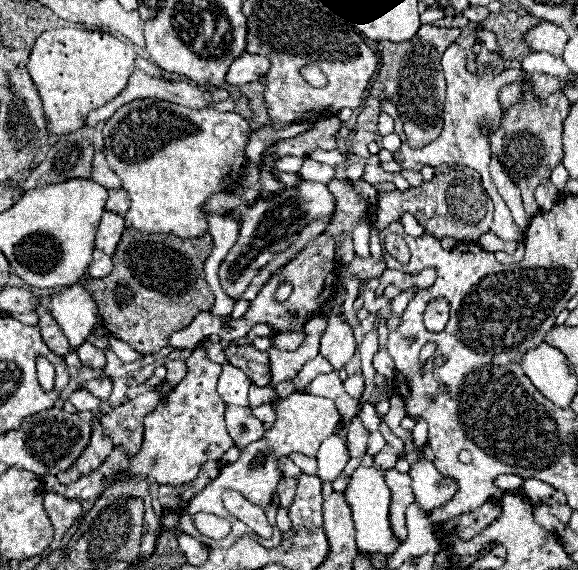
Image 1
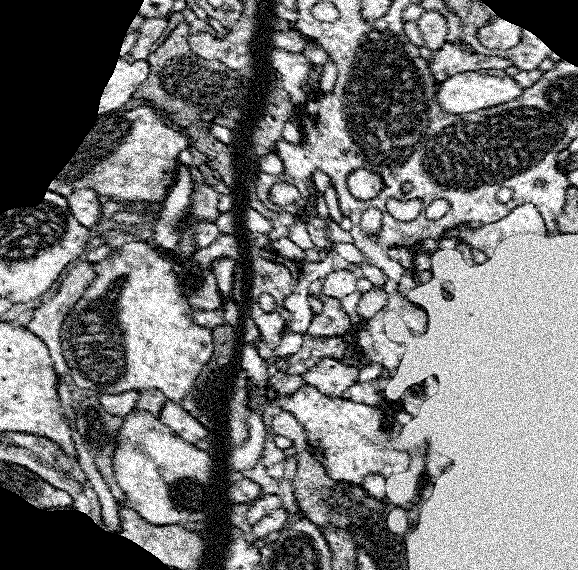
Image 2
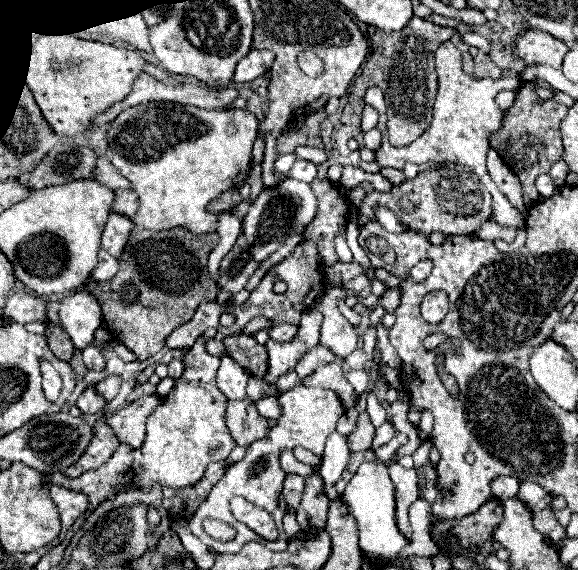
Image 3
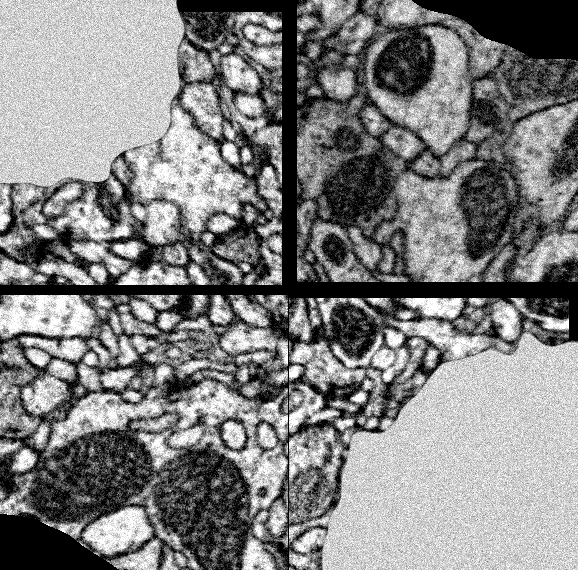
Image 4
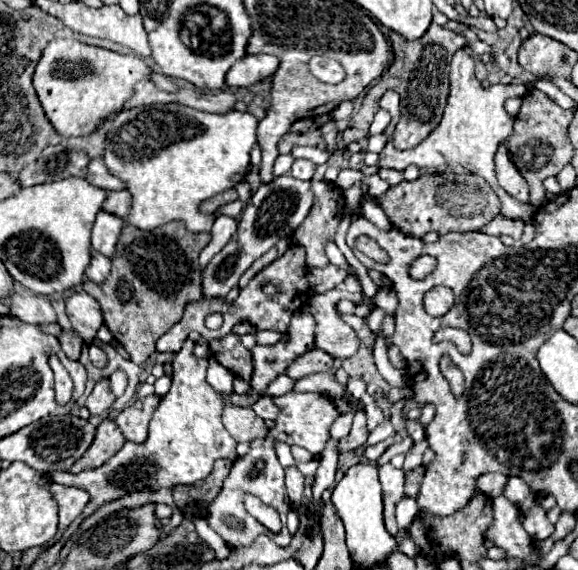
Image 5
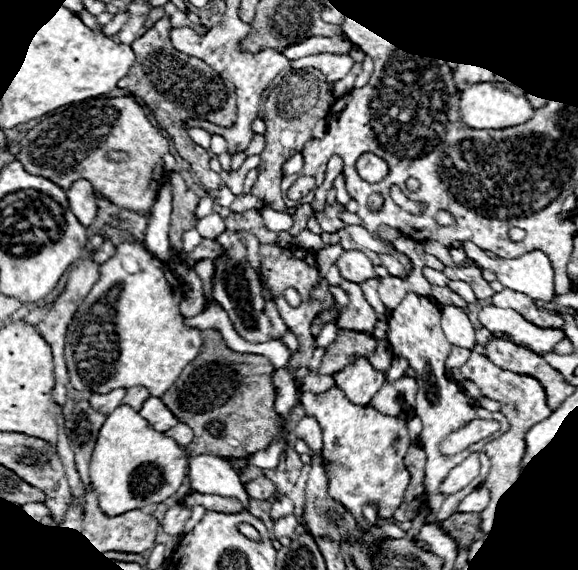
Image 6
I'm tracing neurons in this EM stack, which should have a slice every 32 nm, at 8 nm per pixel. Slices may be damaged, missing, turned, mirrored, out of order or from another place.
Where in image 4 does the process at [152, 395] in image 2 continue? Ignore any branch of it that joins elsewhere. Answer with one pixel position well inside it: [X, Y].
[427, 165]

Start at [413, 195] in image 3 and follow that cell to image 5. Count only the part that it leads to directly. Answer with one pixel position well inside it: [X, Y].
[438, 202]

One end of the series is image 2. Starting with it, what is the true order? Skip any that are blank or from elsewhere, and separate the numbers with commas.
2, 6, 1, 3, 5, 4

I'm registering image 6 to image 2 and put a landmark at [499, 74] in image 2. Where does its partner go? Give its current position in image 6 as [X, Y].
[510, 90]

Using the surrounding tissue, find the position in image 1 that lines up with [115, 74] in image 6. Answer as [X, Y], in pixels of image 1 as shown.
[389, 33]

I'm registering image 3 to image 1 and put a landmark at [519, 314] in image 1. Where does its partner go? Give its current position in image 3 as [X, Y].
[523, 307]

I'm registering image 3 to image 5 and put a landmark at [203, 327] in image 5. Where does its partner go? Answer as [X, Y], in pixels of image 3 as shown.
[217, 325]

